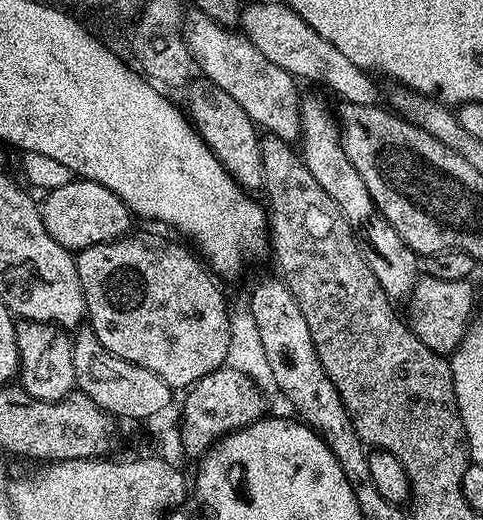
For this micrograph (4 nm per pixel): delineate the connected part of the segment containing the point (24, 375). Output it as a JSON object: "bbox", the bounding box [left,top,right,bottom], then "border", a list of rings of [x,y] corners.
{"bbox":[16,320,76,402],"border":[[[35,320],[21,321],[16,327],[18,374],[21,388],[40,402],[56,402],[75,391],[76,366],[72,366],[74,341],[65,331]]]}

